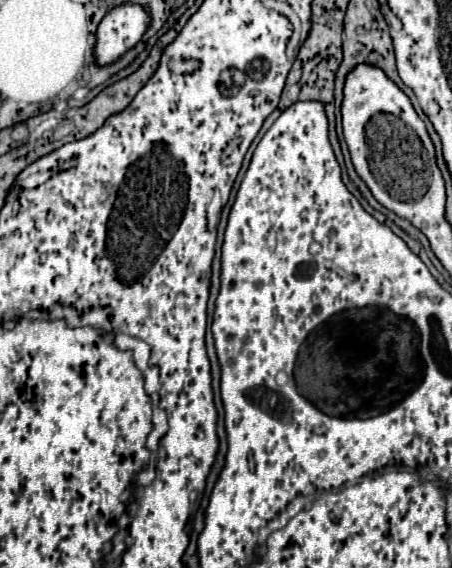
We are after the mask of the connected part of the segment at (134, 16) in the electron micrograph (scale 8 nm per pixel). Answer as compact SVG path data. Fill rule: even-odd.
M121 5L105 15L97 29L97 65L109 65L141 39L149 17L139 5Z

